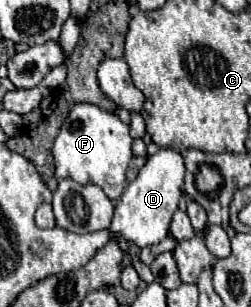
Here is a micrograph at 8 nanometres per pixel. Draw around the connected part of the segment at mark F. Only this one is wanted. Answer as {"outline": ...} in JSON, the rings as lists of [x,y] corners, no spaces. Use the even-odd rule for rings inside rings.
{"outline":[[[76,104],[54,140],[52,154],[58,180],[72,178],[78,184],[98,184],[110,200],[118,200],[124,192],[126,170],[132,158],[130,128],[116,114],[100,110],[94,104]]]}

